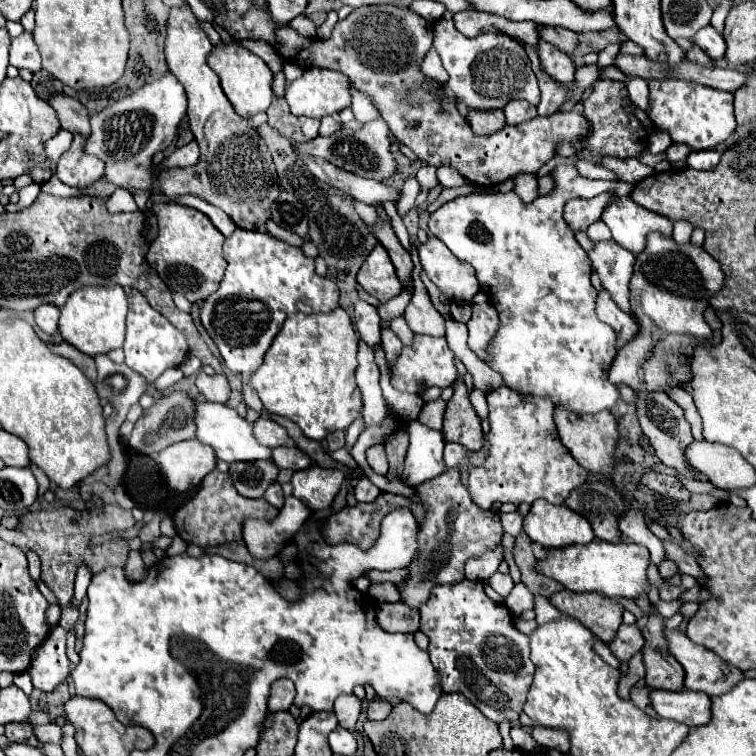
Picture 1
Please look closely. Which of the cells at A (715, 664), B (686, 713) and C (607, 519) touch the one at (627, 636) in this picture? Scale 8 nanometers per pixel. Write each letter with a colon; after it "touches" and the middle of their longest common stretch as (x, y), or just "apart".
A: apart
B: apart
C: apart

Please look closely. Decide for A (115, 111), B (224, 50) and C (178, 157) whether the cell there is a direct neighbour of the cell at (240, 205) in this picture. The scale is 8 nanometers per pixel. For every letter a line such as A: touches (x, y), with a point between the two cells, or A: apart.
A: touches (184, 91)
B: touches (222, 88)
C: touches (185, 167)

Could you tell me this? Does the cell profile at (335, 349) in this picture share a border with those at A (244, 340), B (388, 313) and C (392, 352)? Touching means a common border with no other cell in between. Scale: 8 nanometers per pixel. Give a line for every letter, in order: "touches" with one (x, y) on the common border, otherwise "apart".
A: touches (281, 327)
B: apart
C: apart

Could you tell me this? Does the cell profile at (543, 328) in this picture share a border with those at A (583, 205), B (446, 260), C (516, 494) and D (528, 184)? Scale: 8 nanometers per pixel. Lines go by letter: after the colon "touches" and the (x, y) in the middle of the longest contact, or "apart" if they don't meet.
A: touches (563, 217)
B: touches (459, 258)
C: touches (530, 395)
D: touches (522, 200)

